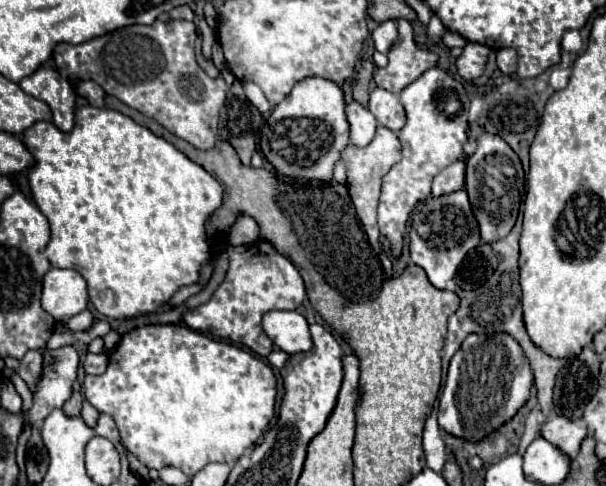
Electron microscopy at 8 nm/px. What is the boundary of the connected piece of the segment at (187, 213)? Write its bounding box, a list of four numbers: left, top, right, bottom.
[23,106,223,320]

